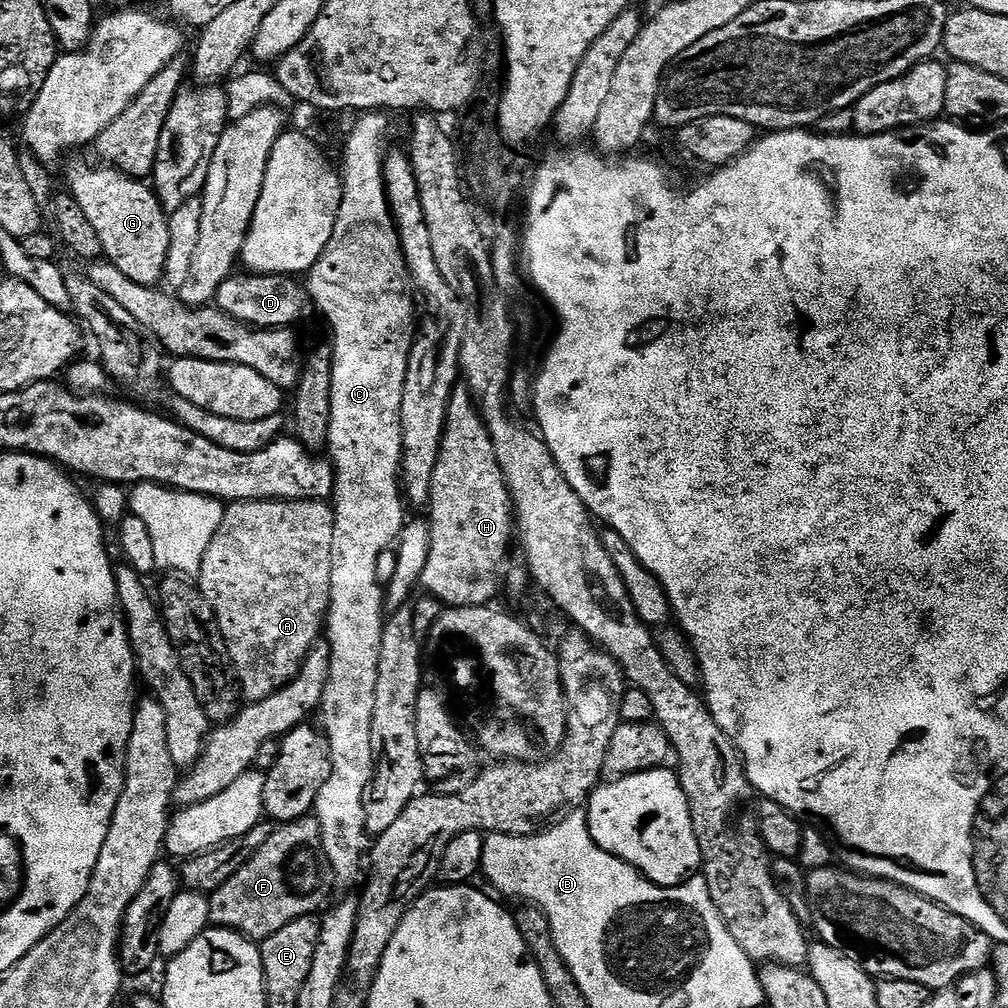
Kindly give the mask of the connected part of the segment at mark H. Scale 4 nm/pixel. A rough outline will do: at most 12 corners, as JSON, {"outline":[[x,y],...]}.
{"outline":[[457,386],[430,482],[419,587],[491,605],[512,495],[472,391]]}

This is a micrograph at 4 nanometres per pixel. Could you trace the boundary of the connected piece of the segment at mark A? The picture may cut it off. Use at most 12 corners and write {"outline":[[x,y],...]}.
{"outline":[[242,500],[198,573],[243,699],[326,628],[336,513]]}

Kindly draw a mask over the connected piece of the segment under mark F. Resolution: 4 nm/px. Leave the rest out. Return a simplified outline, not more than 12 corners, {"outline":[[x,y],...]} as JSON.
{"outline":[[315,815],[279,825],[211,893],[210,921],[259,942],[329,903]]}

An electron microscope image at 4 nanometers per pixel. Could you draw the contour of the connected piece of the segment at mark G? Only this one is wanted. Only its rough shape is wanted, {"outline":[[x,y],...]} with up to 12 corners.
{"outline":[[74,161],[67,191],[107,263],[159,285],[168,216],[143,179]]}

